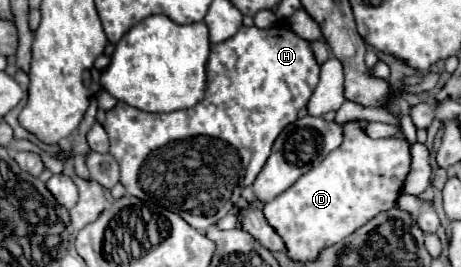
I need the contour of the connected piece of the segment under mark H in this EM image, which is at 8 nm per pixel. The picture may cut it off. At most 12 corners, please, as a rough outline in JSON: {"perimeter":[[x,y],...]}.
{"perimeter":[[242,27],[204,99],[118,103],[130,195],[206,231],[318,85],[310,41]]}

